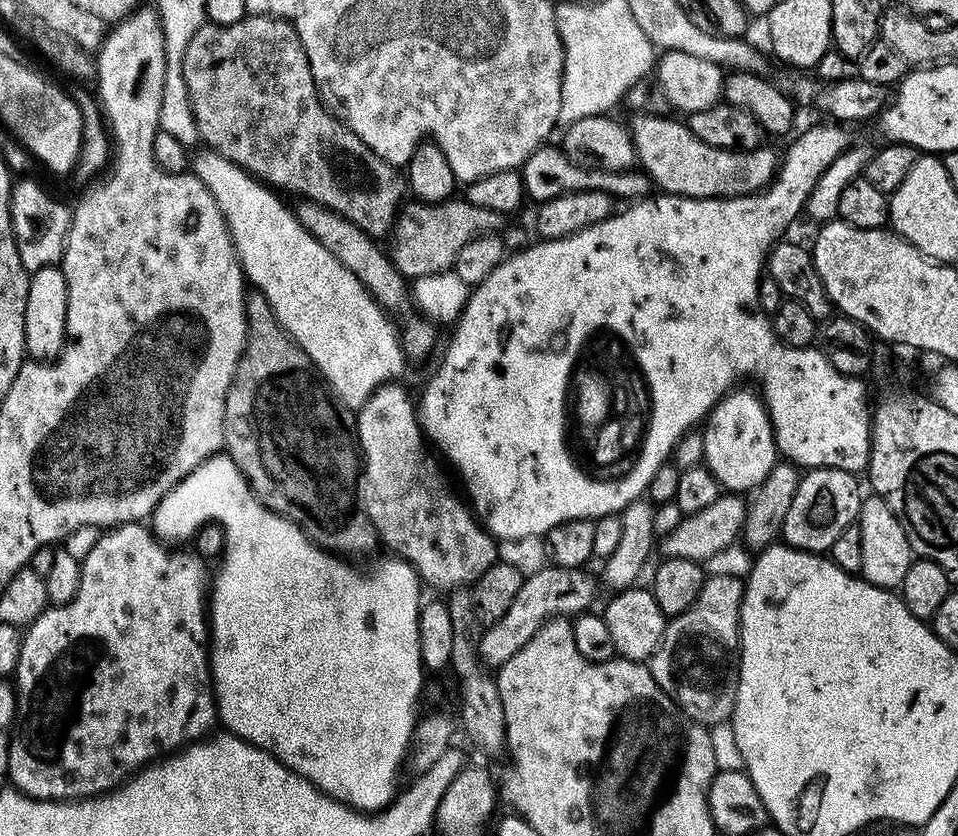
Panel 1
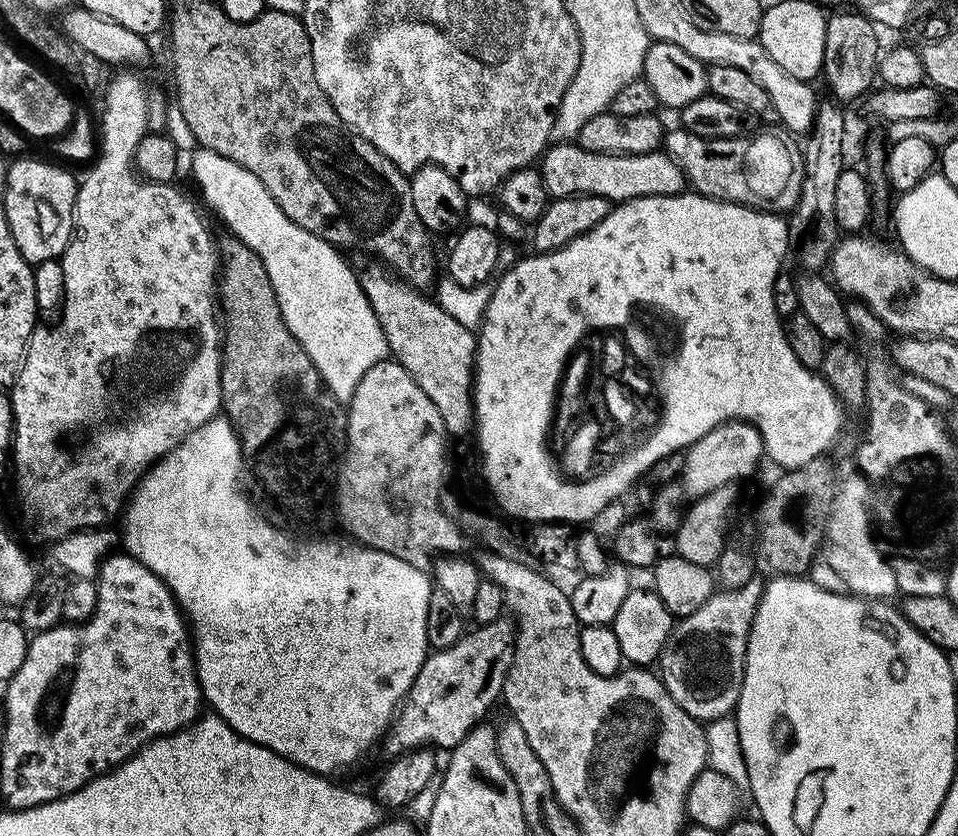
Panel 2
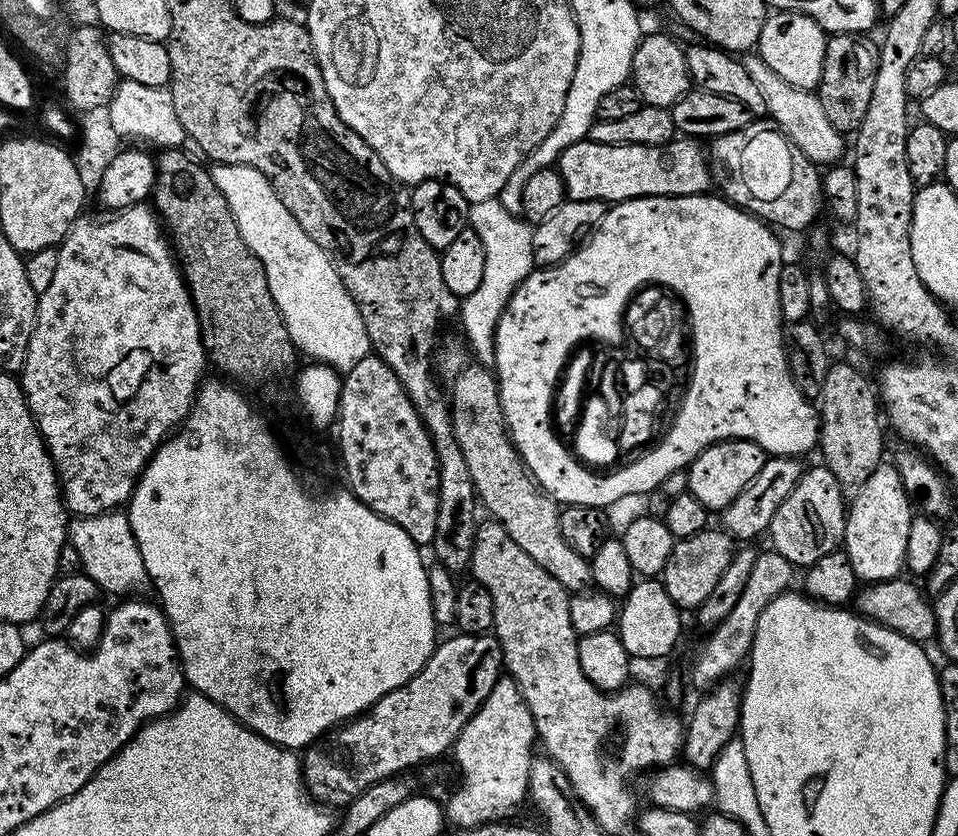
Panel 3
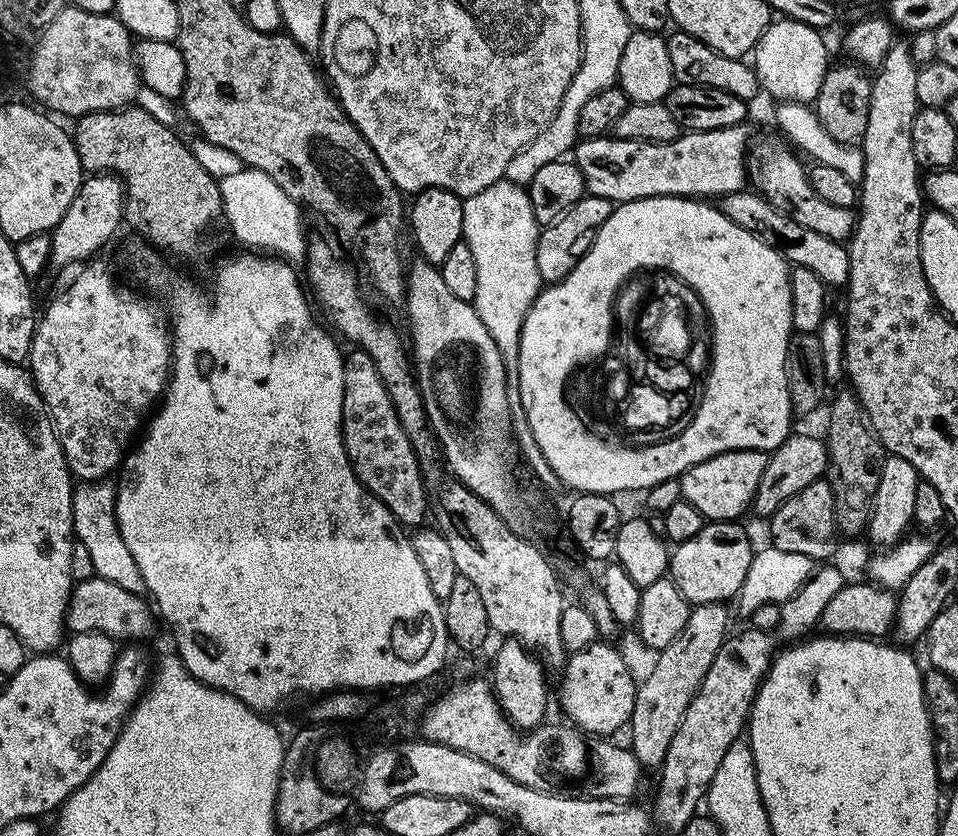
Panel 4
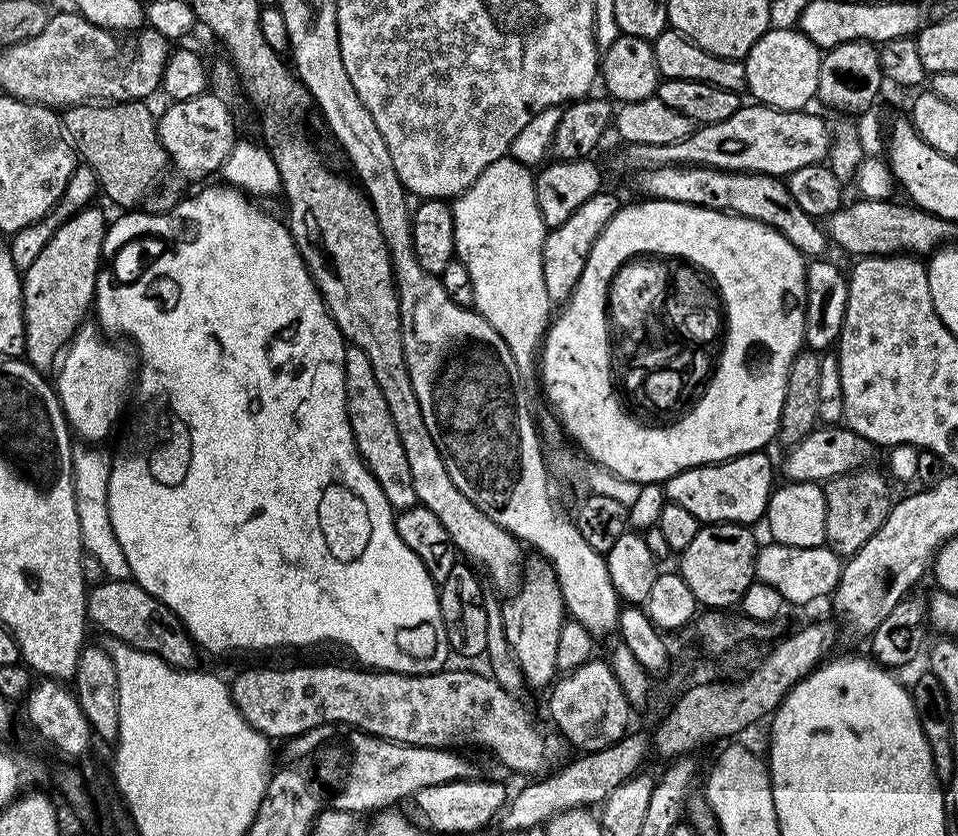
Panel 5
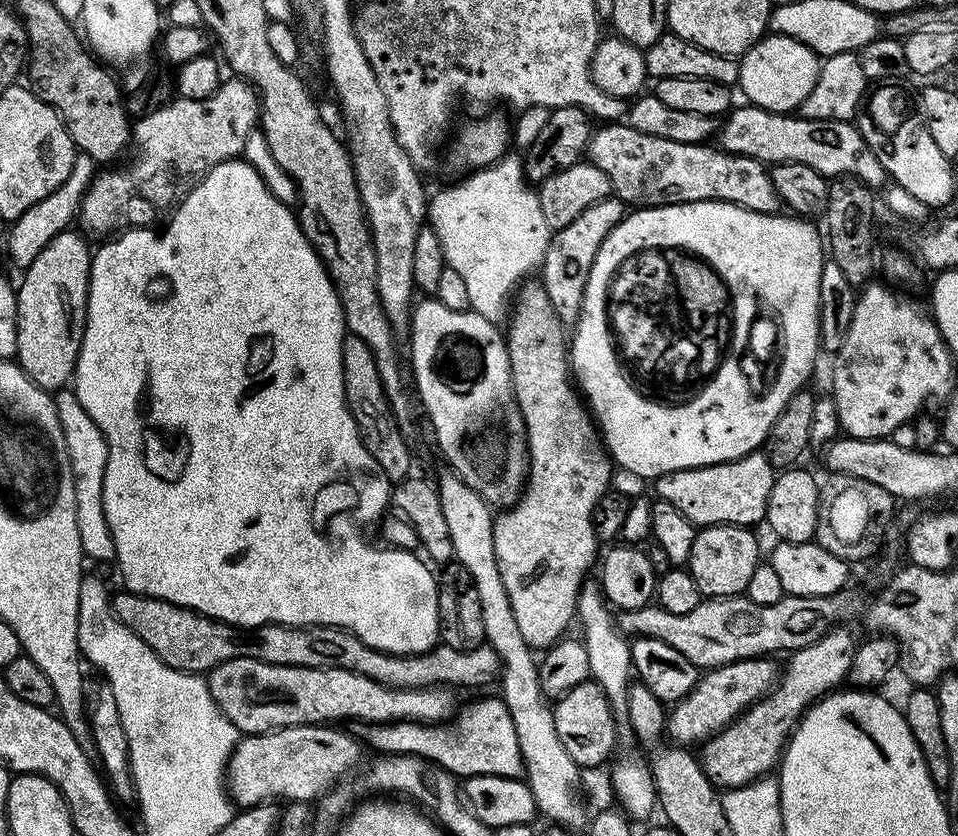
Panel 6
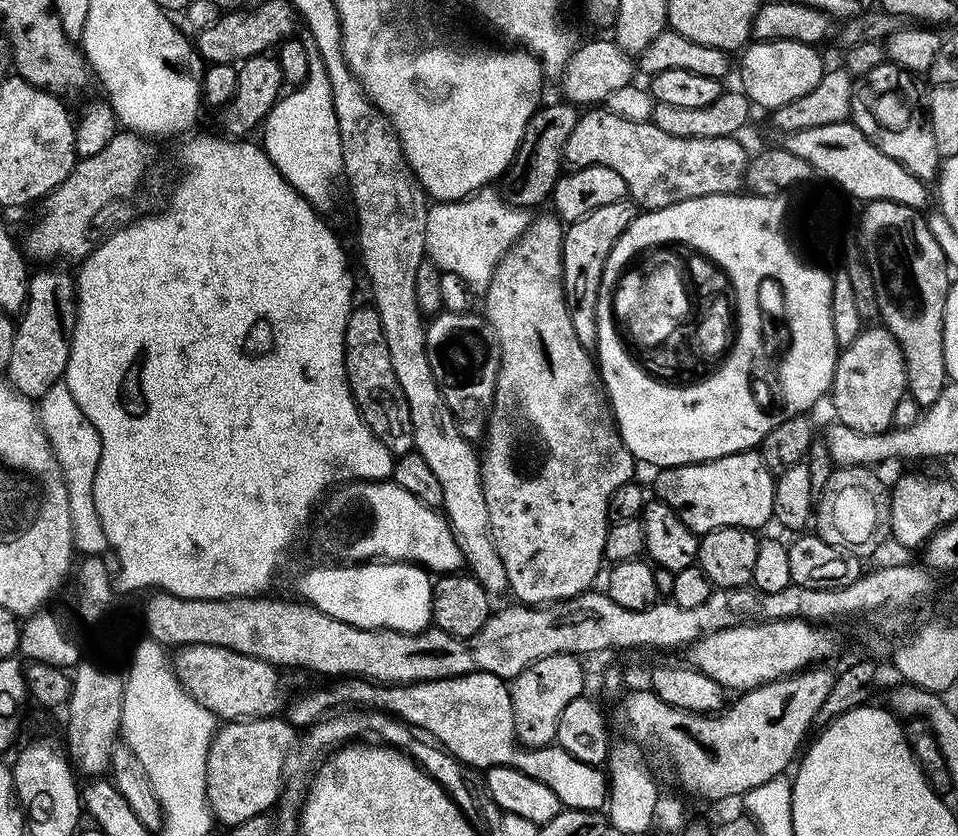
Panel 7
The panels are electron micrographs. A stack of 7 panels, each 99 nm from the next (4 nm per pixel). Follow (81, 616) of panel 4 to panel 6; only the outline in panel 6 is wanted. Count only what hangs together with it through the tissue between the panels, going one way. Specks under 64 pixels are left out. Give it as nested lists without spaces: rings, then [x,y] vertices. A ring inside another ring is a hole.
[[[120,590],[111,597],[112,611],[116,617],[138,634],[150,650],[166,666],[179,672],[207,674],[214,666],[230,658],[254,658],[258,662],[270,662],[274,666],[298,666],[299,668],[341,668],[362,674],[387,688],[434,688],[453,686],[480,688],[497,679],[500,659],[490,647],[474,650],[454,650],[441,643],[417,656],[395,656],[389,652],[366,646],[346,628],[331,628],[325,624],[309,624],[307,628],[291,628],[288,624],[264,624],[261,628],[235,628],[223,620],[211,620],[189,608],[143,596],[137,592]]]

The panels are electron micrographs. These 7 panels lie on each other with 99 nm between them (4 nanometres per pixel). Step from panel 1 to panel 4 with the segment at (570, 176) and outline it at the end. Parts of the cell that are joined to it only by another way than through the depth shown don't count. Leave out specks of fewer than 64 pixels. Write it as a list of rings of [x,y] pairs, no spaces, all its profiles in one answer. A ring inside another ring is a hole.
[[[747,123],[738,126],[726,126],[726,130],[706,130],[705,132],[684,132],[676,137],[676,139],[666,142],[665,144],[655,144],[654,142],[642,142],[641,140],[618,140],[611,135],[594,136],[584,138],[577,143],[574,149],[574,162],[578,166],[578,170],[584,179],[584,187],[591,195],[598,198],[610,198],[613,202],[627,202],[629,200],[645,200],[646,198],[654,198],[655,196],[683,196],[685,198],[712,198],[708,196],[716,196],[722,198],[731,192],[741,191],[746,184],[746,153],[749,151],[748,144],[748,127]]]

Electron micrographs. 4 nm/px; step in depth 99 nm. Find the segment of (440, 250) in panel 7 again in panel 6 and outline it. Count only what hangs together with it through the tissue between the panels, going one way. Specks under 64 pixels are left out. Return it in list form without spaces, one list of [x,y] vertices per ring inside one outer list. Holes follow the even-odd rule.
[[[505,154],[496,163],[475,169],[465,180],[460,180],[441,192],[433,191],[428,202],[427,223],[442,242],[445,265],[453,268],[463,278],[470,297],[471,311],[485,316],[497,326],[505,323],[514,293],[539,269],[550,235],[546,218],[542,218],[537,189],[530,186],[526,179],[521,157],[512,155]]]

